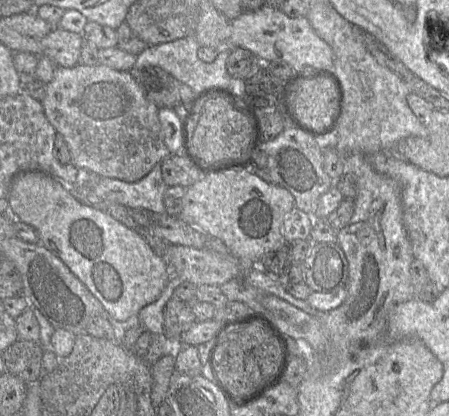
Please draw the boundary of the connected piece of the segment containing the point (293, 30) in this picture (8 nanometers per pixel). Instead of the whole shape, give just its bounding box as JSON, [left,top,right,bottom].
[228,6,334,69]

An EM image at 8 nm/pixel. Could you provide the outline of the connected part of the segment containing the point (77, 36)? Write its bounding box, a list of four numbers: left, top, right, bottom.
[42,27,83,67]

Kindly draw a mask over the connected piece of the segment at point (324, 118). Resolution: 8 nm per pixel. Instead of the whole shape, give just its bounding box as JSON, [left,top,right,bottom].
[288,78,337,130]

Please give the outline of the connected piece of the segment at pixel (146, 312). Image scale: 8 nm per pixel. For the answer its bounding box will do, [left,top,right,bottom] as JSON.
[137,274,182,335]

